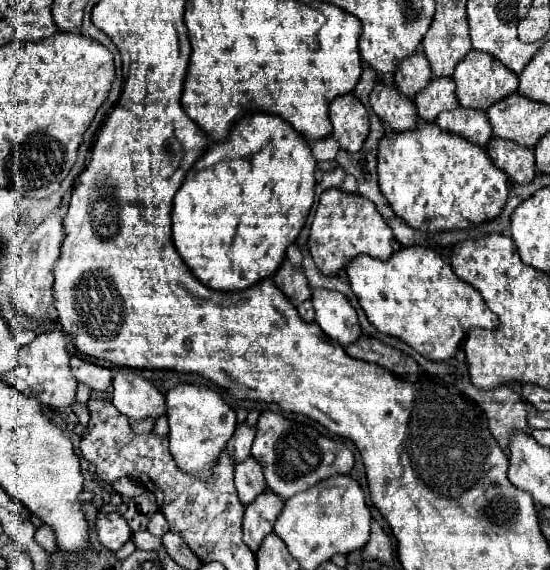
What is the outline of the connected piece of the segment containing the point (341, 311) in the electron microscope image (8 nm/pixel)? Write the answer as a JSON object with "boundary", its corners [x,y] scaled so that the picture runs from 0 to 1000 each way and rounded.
{"boundary":[[[569,509],[565,530],[573,540],[573,565],[602,596],[620,607],[649,600],[656,589],[649,547],[620,512]]]}

